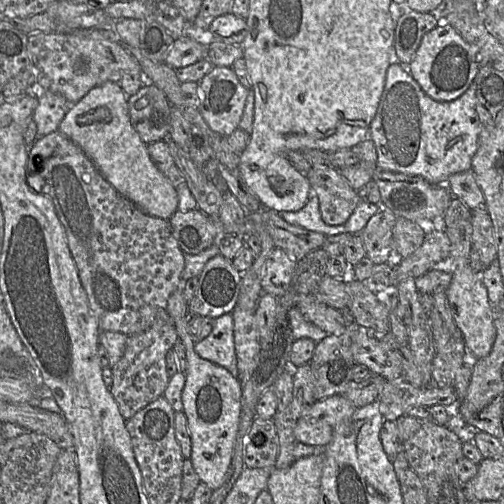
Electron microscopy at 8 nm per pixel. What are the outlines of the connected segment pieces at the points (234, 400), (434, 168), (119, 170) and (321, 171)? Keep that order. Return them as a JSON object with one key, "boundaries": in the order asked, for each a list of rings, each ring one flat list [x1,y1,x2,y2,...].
{"boundaries":[[[176,289,171,294,168,298,166,311,173,322,179,341,182,342,186,350,187,370,185,372,186,382,182,391,182,403,184,407,183,412,187,418,188,430,191,438,192,452,190,459,200,481,205,483,214,491,223,484,232,461,234,442,241,419,242,387,239,380,236,379,228,370,201,358,196,353,194,349,194,345,196,343,194,338,192,338,189,334,188,323,192,316,197,315,192,315,190,313,188,304,183,297,183,289]],[[398,61,393,62,387,69,384,90,369,129,369,135,377,151,378,169,409,176,420,176,432,185,444,185,451,175,470,171,483,128,476,112,476,102,474,82,459,98,439,102,430,98,421,89,405,66]],[[106,81,91,89,77,103,71,104,58,131,78,145,106,181,144,213,169,220,178,210,177,190,157,169,147,145,133,127,128,97,119,83]],[[313,165,306,178,319,199,321,217,328,225,344,224,362,200,332,166]]]}

